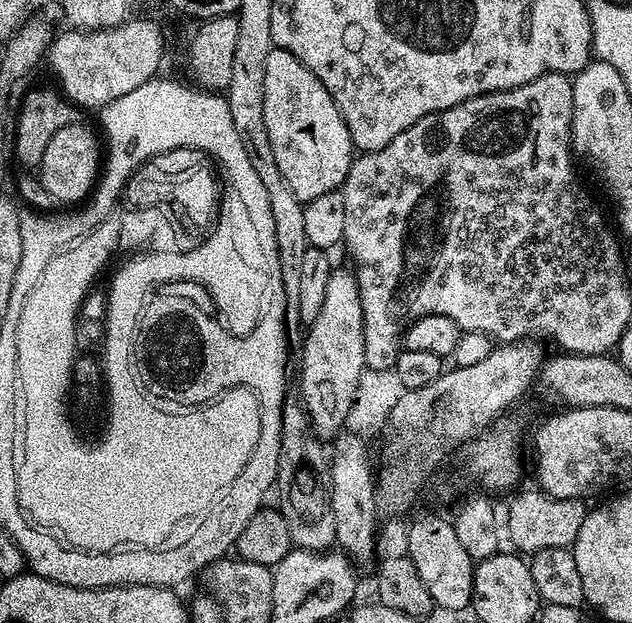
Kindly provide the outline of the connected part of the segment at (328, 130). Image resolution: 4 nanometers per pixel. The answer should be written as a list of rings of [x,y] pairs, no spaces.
[[[273,49],[270,57],[266,57],[264,112],[274,161],[278,161],[278,169],[286,177],[286,185],[294,189],[294,197],[305,204],[314,197],[322,197],[322,193],[343,188],[354,158],[346,121],[326,85],[288,51]]]

